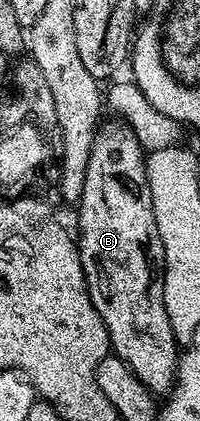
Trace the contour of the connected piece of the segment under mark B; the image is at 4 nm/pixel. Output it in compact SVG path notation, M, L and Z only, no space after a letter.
M123 120L106 121L96 130L86 169L86 183L78 202L78 244L82 271L86 275L90 299L102 323L108 328L111 352L122 358L153 394L167 394L176 380L178 342L170 327L170 315L166 315L164 248L158 235L158 223L154 219L154 203L150 195L146 168L146 150L140 145L131 127Z

